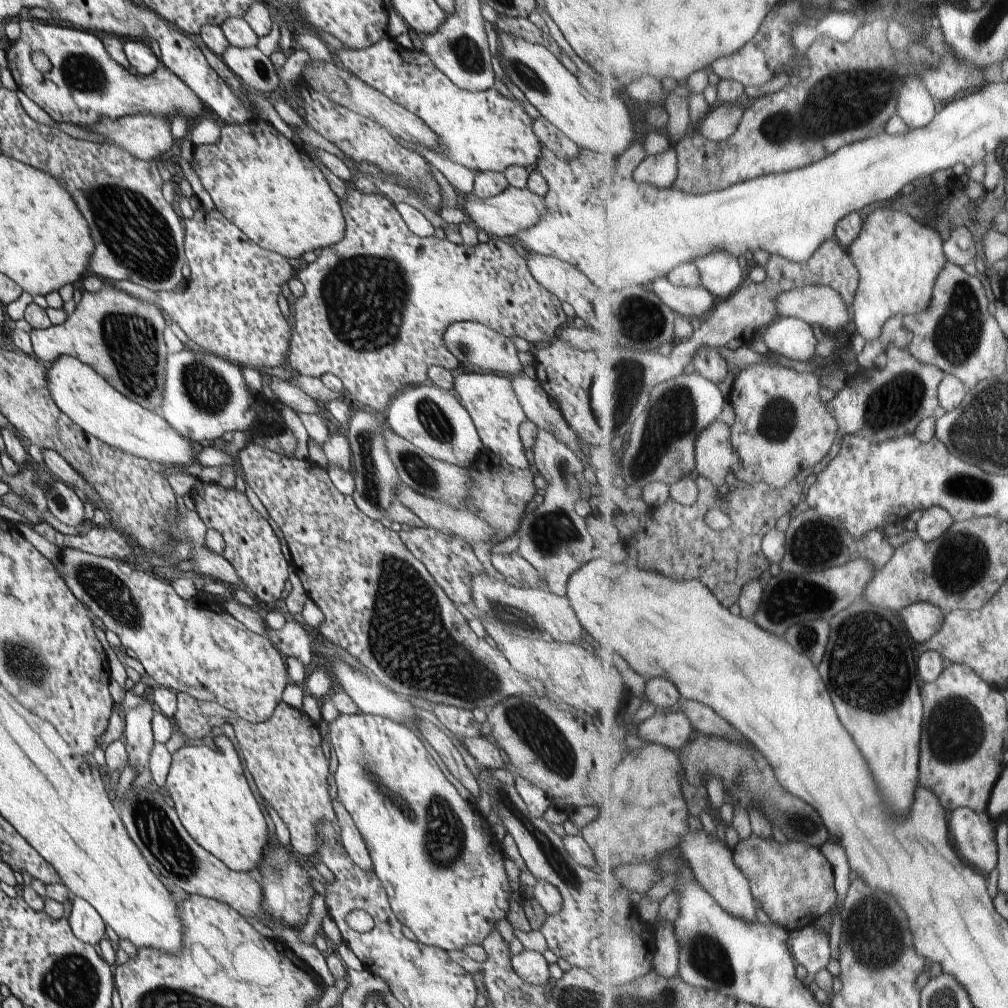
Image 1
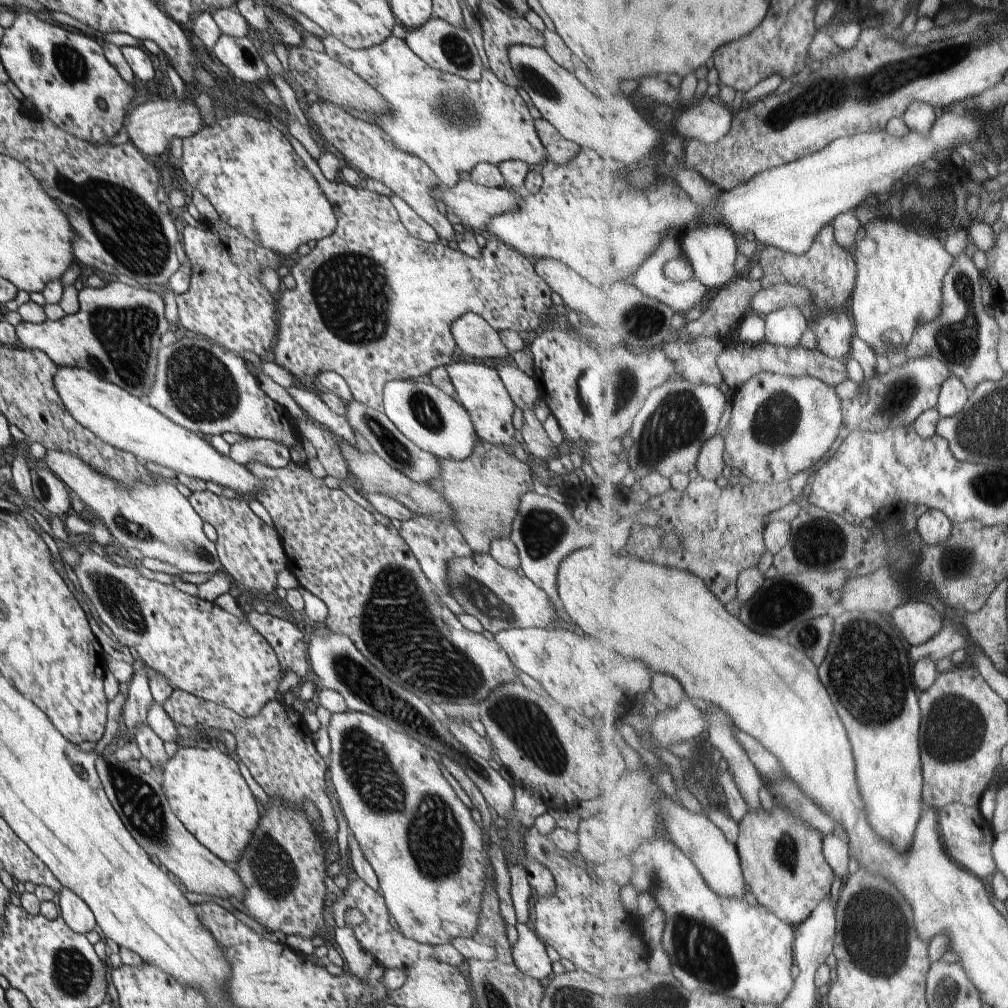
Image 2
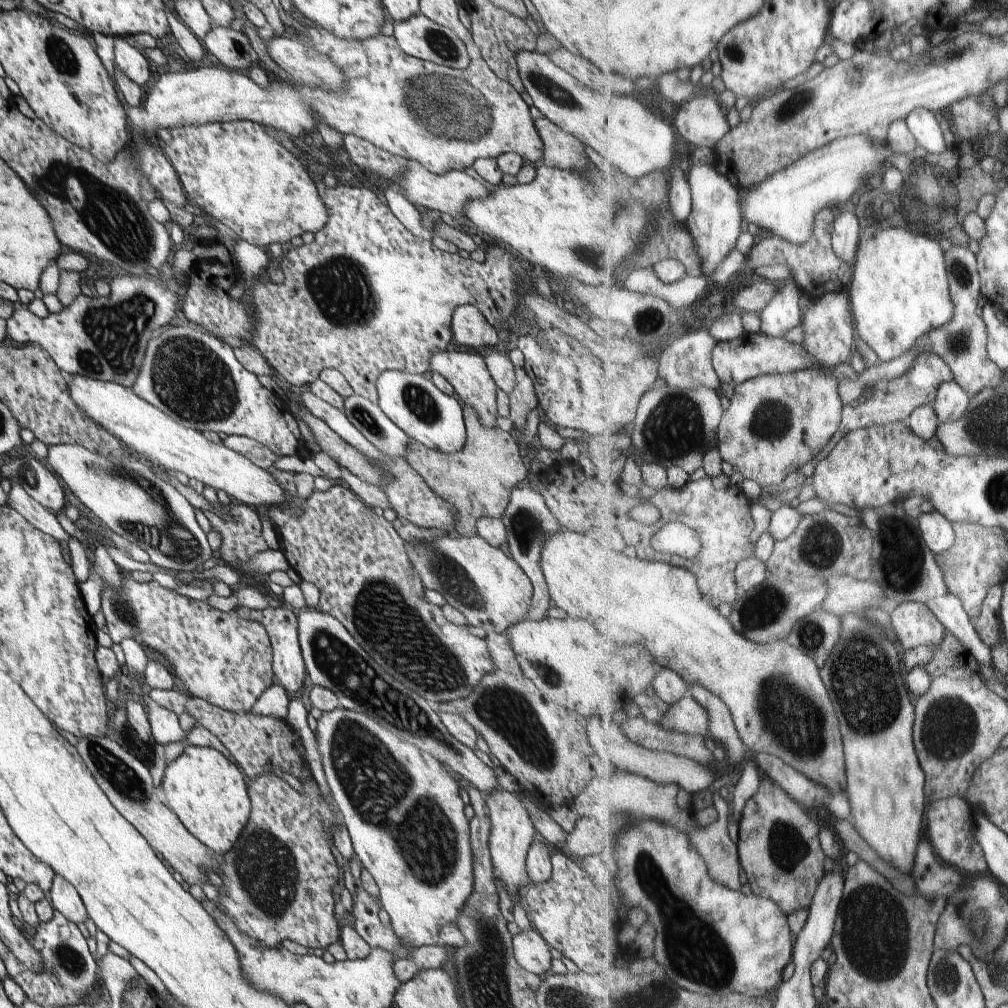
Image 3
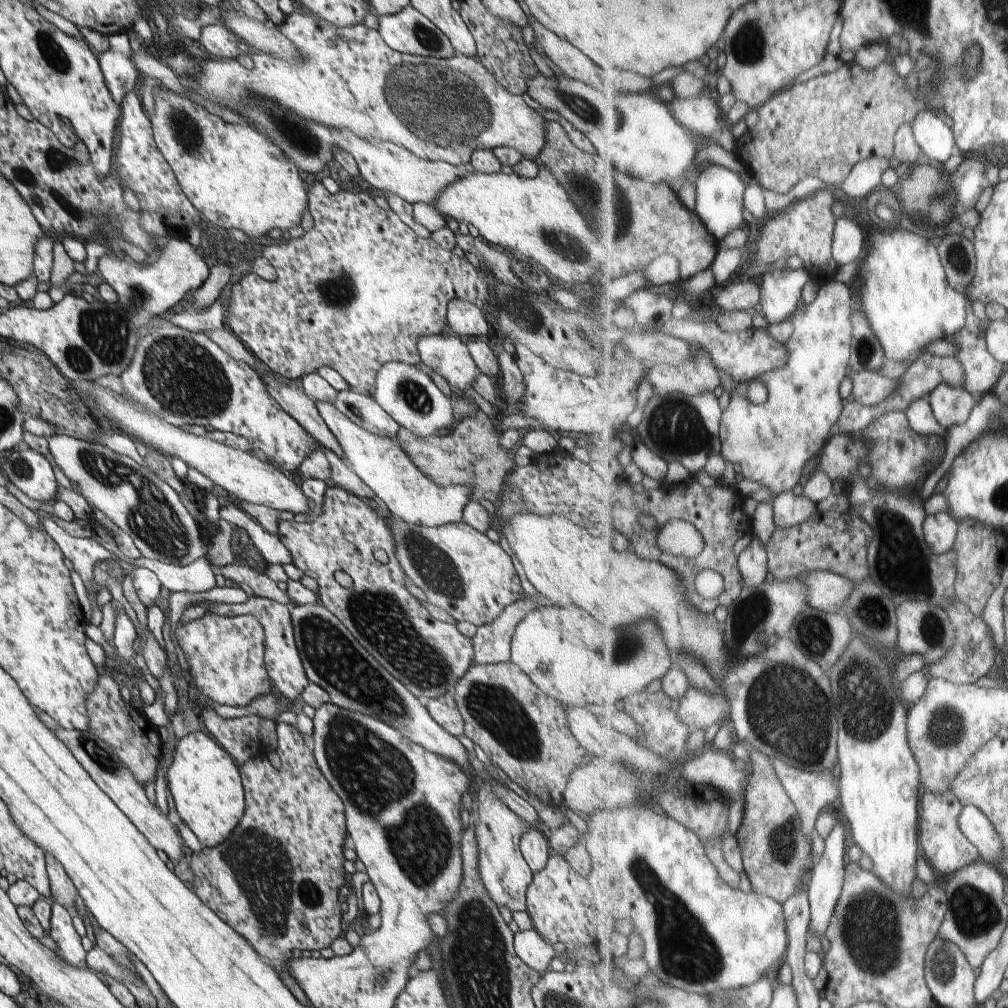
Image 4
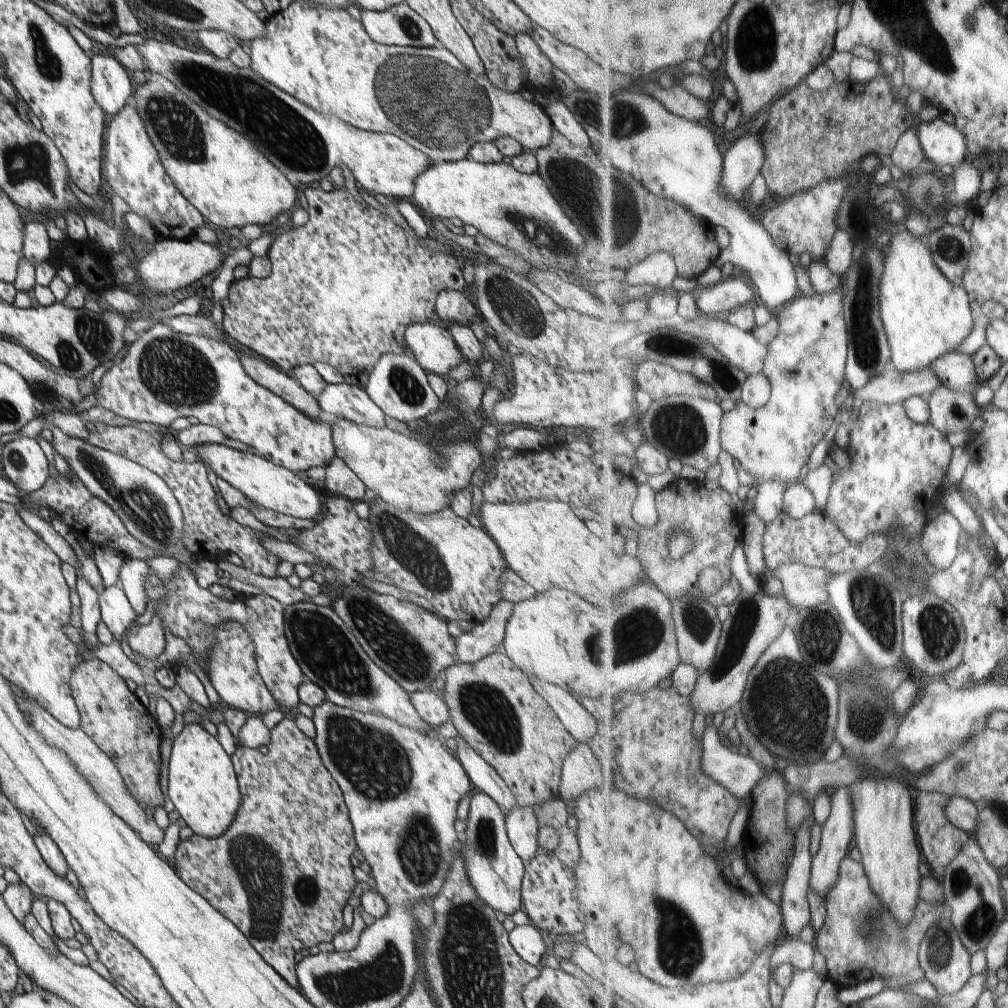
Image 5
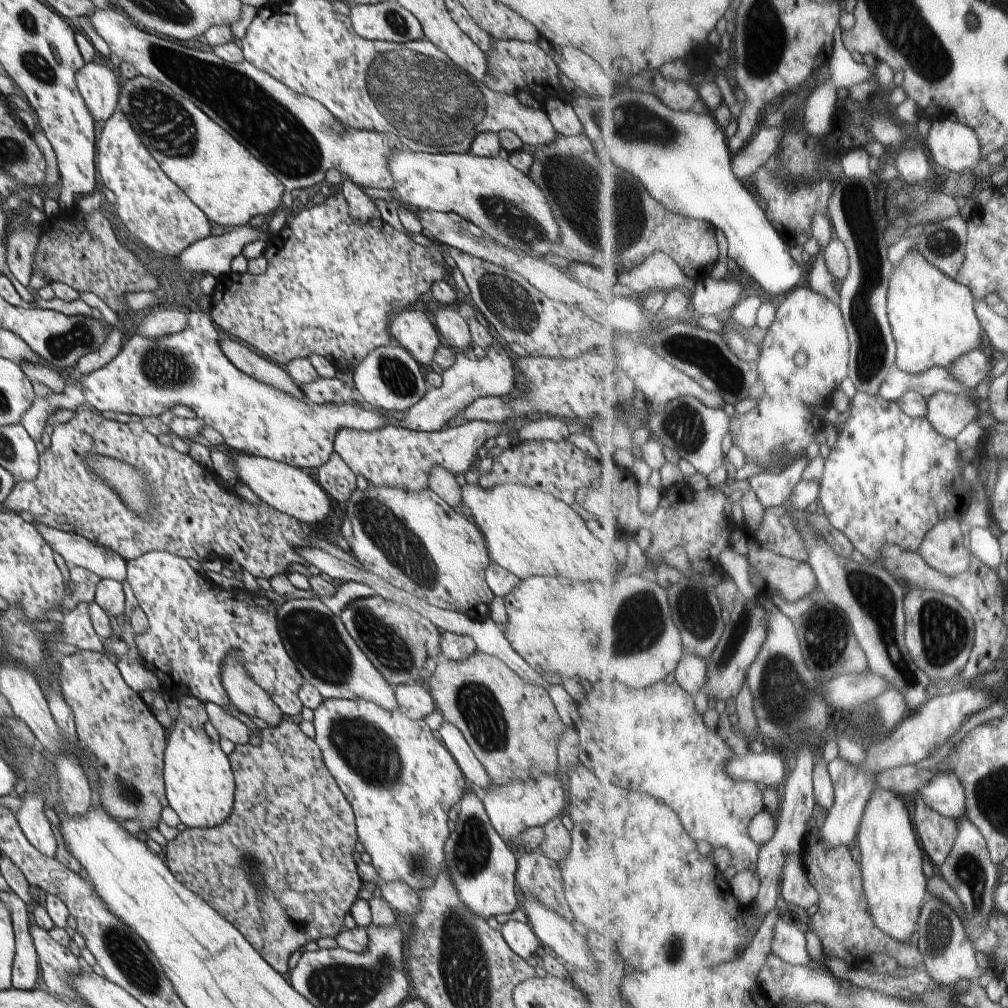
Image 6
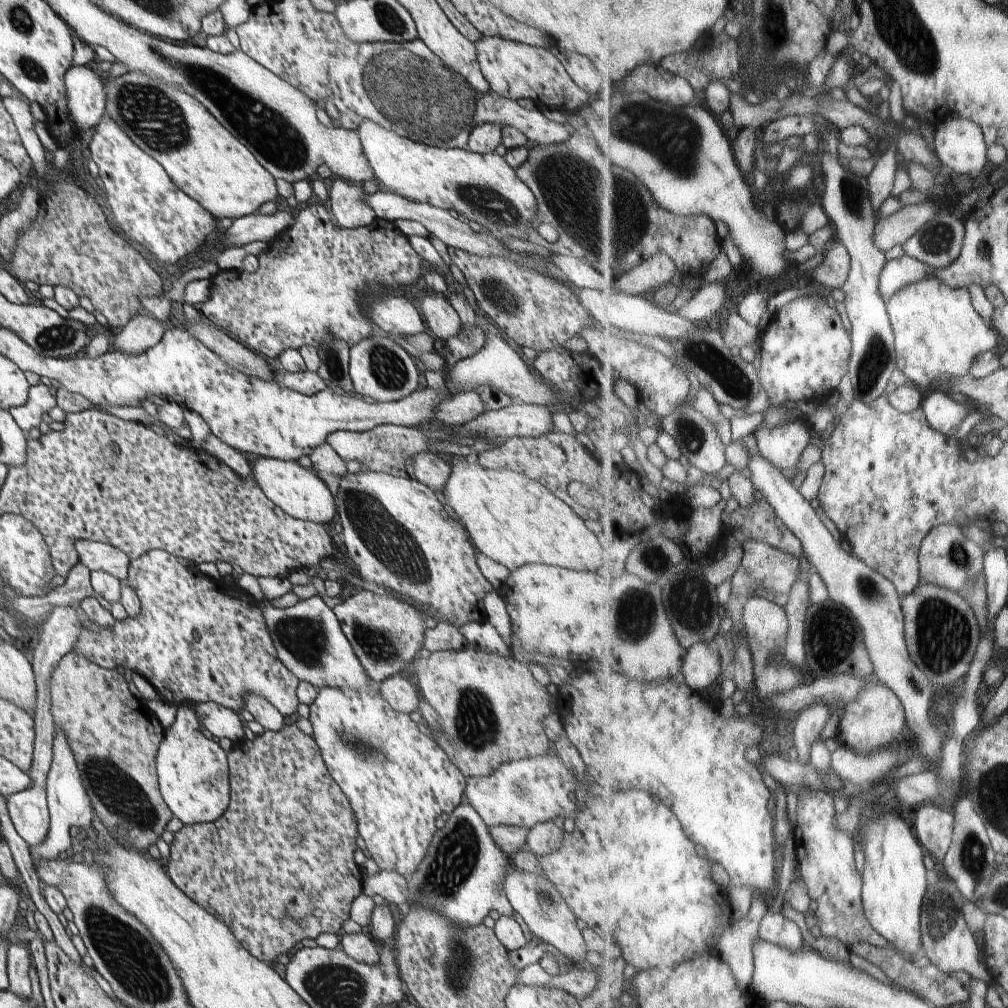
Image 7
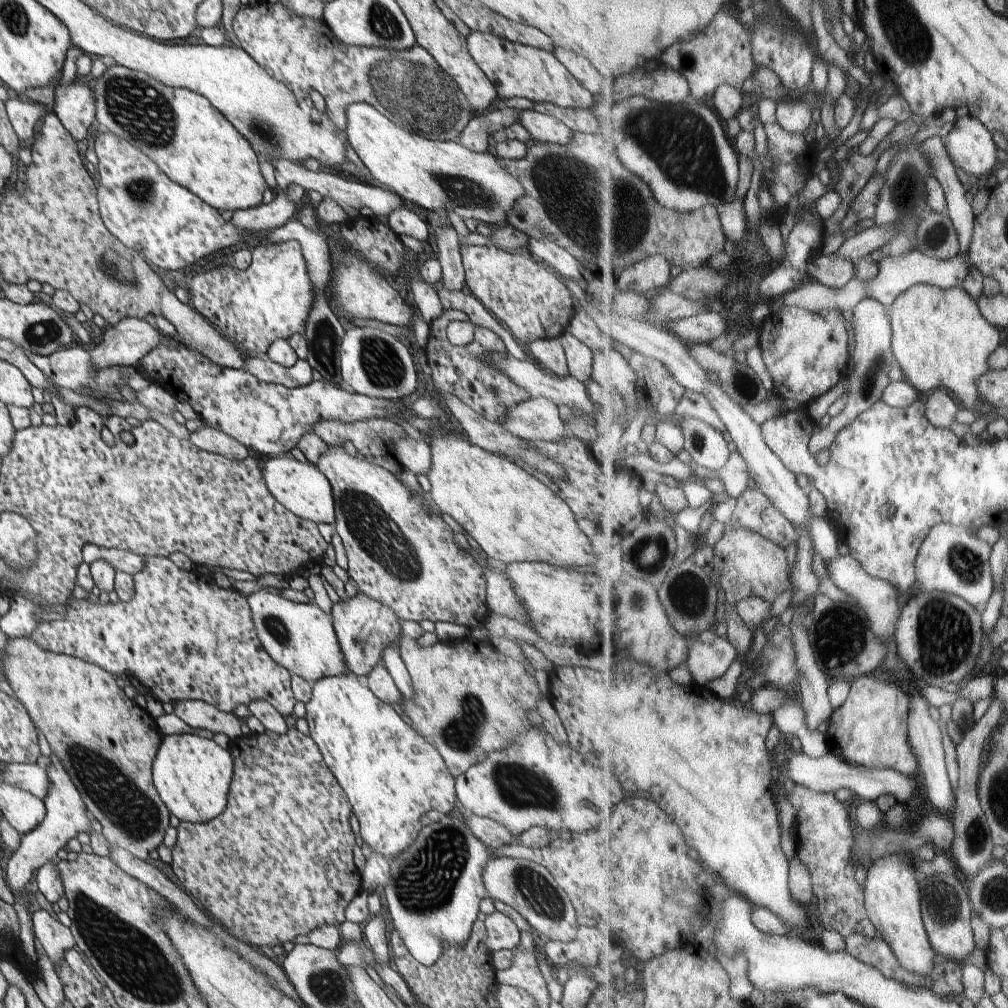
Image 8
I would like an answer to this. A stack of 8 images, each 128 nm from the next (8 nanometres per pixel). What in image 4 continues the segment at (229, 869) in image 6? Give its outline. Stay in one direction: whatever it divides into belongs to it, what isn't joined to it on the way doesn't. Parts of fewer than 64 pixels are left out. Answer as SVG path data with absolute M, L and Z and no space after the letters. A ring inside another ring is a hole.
M284 722L277 724L276 752L281 760L278 770L266 757L250 758L244 764L237 764L245 794L244 817L224 842L187 855L194 874L189 885L208 908L232 926L272 966L298 1002L310 1006L306 994L290 974L288 962L292 960L293 950L321 951L331 947L332 942L344 934L339 897L340 888L346 882L343 866L344 844L348 837L345 807L324 778L313 750L306 745L304 735L296 726Z

